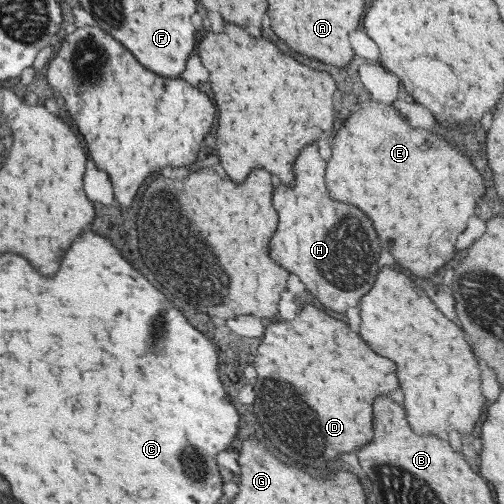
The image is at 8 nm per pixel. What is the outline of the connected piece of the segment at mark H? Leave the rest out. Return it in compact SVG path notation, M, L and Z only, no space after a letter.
M317 145L306 146L298 160L294 162L294 172L296 172L296 186L286 188L280 186L274 190L273 207L279 214L279 221L274 236L270 239L269 255L283 269L289 273L296 274L305 289L320 301L327 310L334 312L346 312L348 308L358 306L360 298L368 294L368 290L374 284L374 278L378 274L378 258L380 258L380 242L378 236L372 228L372 222L354 206L340 204L332 198L328 198L328 189L324 184L326 162L322 160Z

